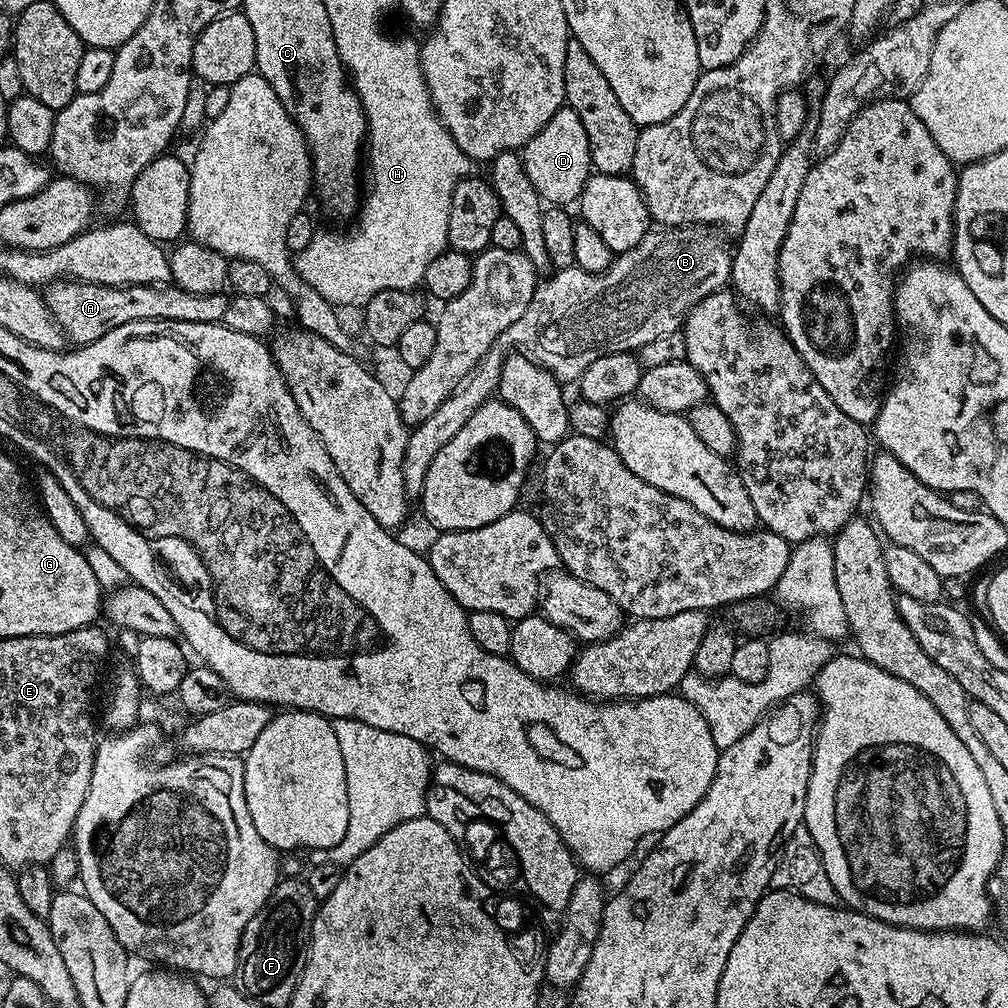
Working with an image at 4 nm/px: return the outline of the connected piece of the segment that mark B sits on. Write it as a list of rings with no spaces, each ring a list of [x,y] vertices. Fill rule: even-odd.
[[[706,224],[676,226],[671,230],[650,230],[642,242],[638,242],[638,246],[619,253],[612,265],[603,272],[587,272],[573,266],[553,271],[544,278],[549,280],[541,279],[534,298],[530,298],[530,306],[526,306],[526,314],[522,314],[514,326],[507,328],[492,343],[489,352],[480,359],[478,366],[474,366],[472,375],[453,390],[452,396],[446,398],[446,402],[442,402],[442,406],[438,406],[430,418],[409,431],[404,455],[404,489],[409,501],[419,501],[426,482],[426,470],[430,462],[434,462],[434,454],[438,454],[438,450],[442,450],[442,446],[446,446],[446,442],[450,442],[450,438],[454,438],[454,434],[466,426],[470,414],[474,414],[478,406],[493,399],[500,386],[500,371],[506,354],[515,350],[527,356],[533,364],[541,364],[557,380],[576,382],[586,366],[590,366],[590,362],[598,362],[598,358],[606,354],[636,352],[646,346],[646,342],[654,342],[654,338],[663,338],[665,334],[681,331],[688,311],[702,302],[702,298],[721,291],[731,281],[733,249],[719,235],[723,236],[715,227]]]

